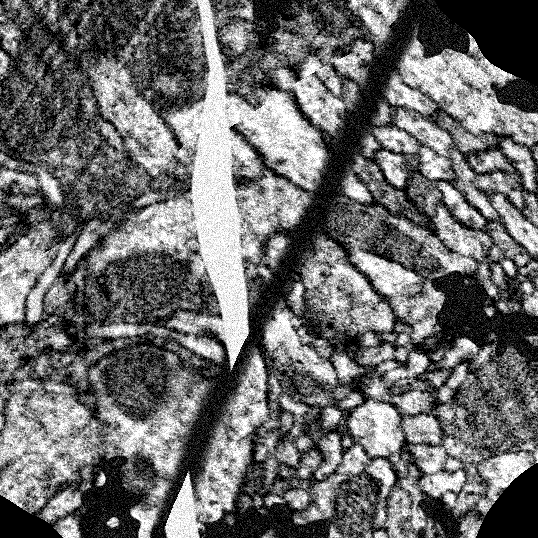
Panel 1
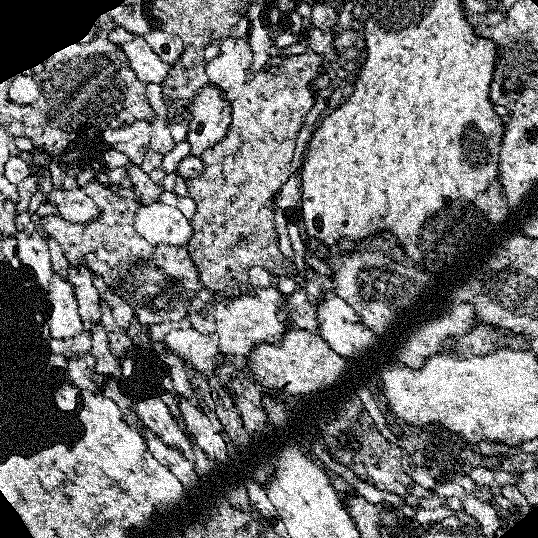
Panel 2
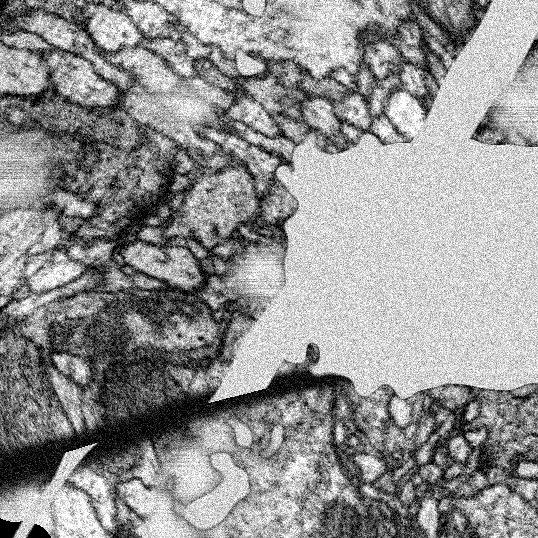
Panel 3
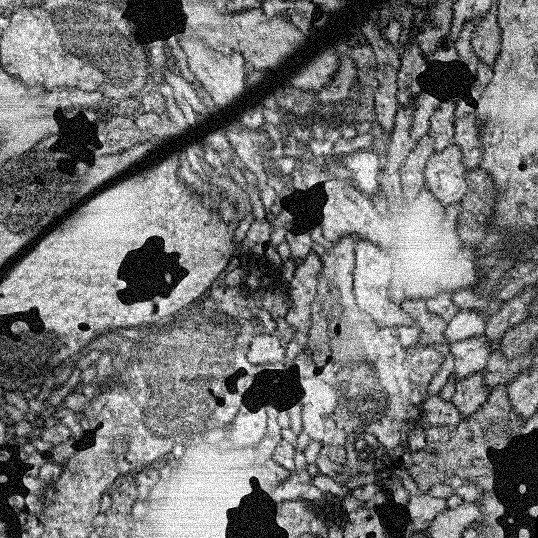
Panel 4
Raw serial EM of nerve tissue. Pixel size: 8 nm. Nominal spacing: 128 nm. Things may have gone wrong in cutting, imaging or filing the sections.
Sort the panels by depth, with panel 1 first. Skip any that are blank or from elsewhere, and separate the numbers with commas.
1, 2, 3, 4

